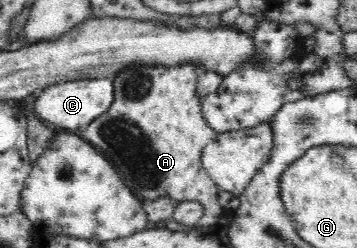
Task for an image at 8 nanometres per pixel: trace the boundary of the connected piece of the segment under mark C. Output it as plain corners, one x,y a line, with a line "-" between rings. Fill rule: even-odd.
113,78
84,79
64,82
46,87
34,96
34,112
48,120
50,124
56,124
60,128
70,128
70,132
79,132
76,128
90,124
95,118
104,114
114,100

